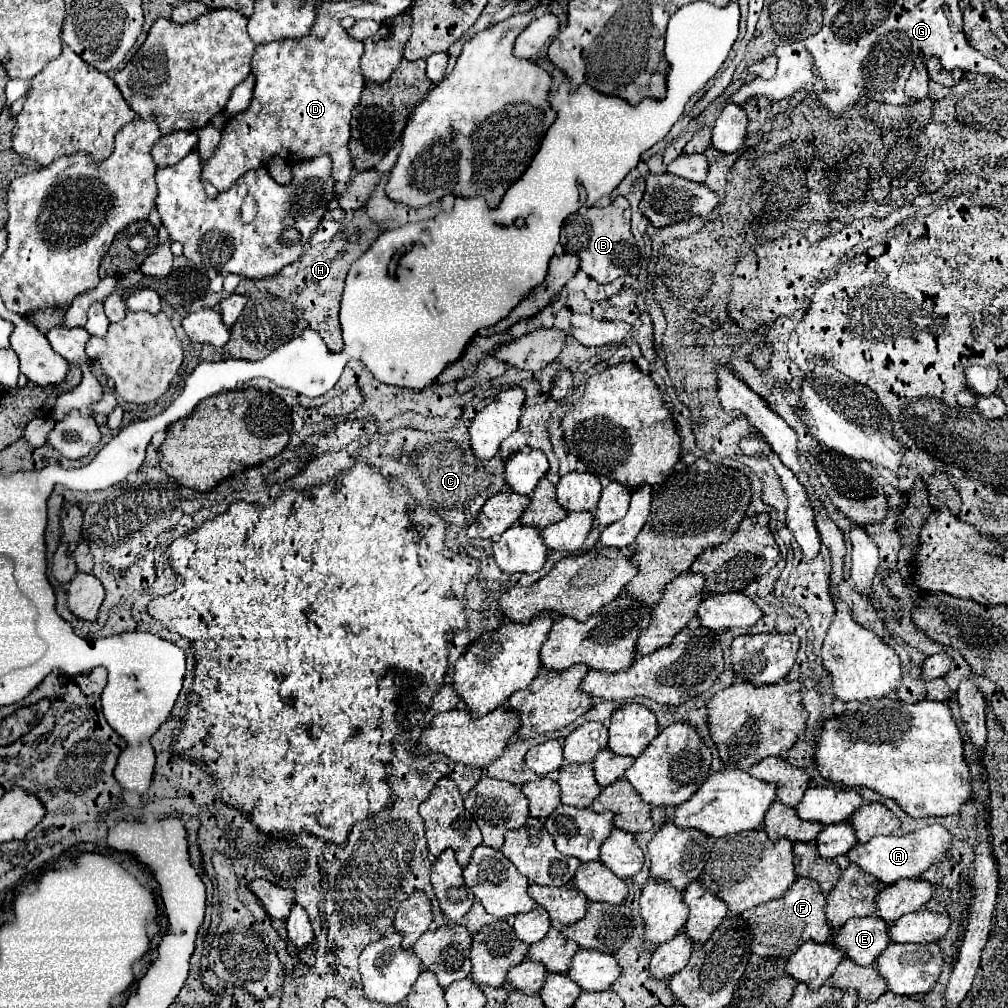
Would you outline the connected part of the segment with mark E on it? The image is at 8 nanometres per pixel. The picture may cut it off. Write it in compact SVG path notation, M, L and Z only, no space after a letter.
M878 916L848 920L834 936L834 942L844 948L846 956L860 966L870 966L890 946L890 922Z

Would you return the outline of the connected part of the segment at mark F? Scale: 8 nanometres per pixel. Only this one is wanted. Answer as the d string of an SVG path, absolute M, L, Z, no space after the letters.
M798 878L798 882L782 898L760 904L752 910L760 910L760 928L748 928L754 938L750 946L752 956L770 956L770 960L778 960L778 956L790 958L802 942L826 942L830 938L830 926L826 918L826 894L812 878Z

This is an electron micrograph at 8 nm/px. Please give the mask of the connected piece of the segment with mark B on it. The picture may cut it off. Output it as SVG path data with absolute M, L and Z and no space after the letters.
M616 198L612 200L608 206L584 206L578 212L574 212L562 226L562 234L560 234L560 244L564 246L564 252L574 252L580 256L580 268L594 278L598 284L610 284L616 278L624 276L632 266L638 264L638 248L636 248L636 240L630 232L630 204L626 198Z

